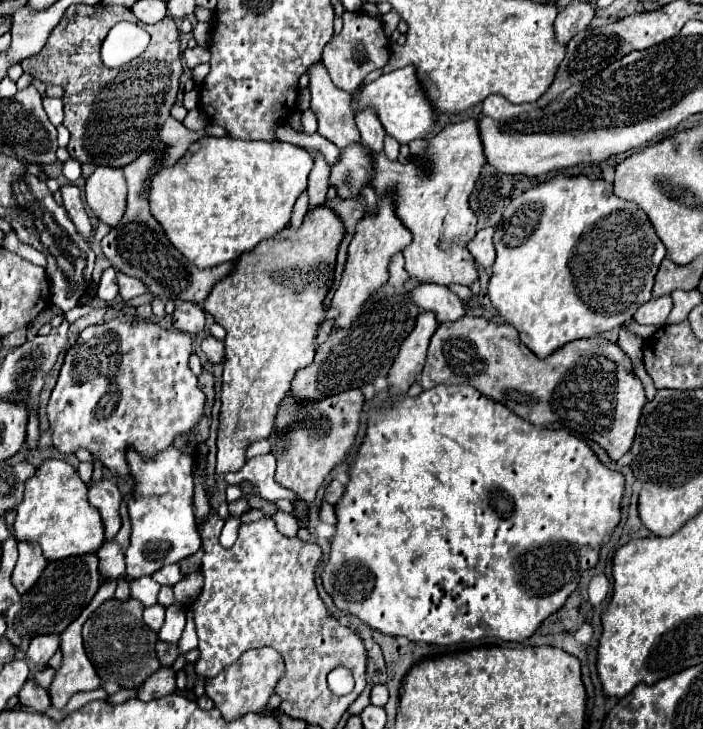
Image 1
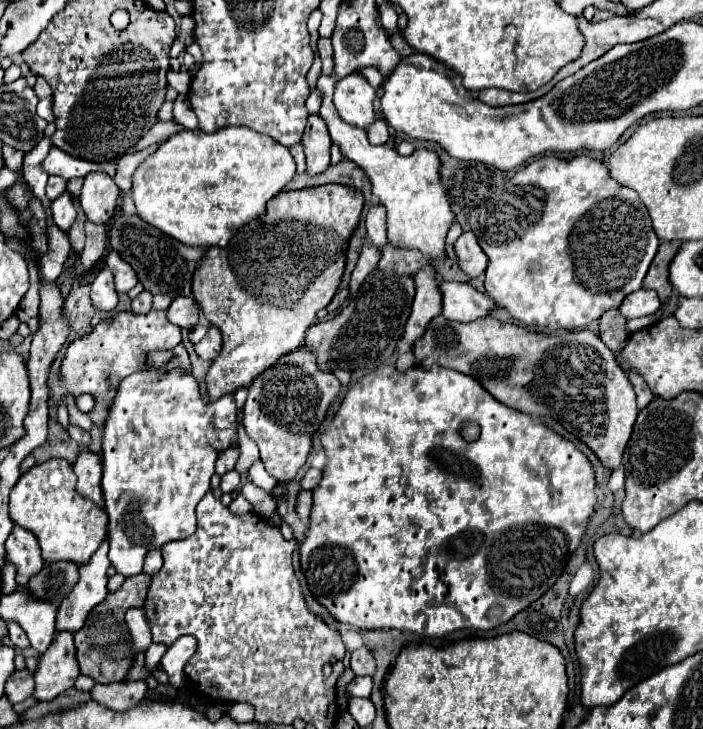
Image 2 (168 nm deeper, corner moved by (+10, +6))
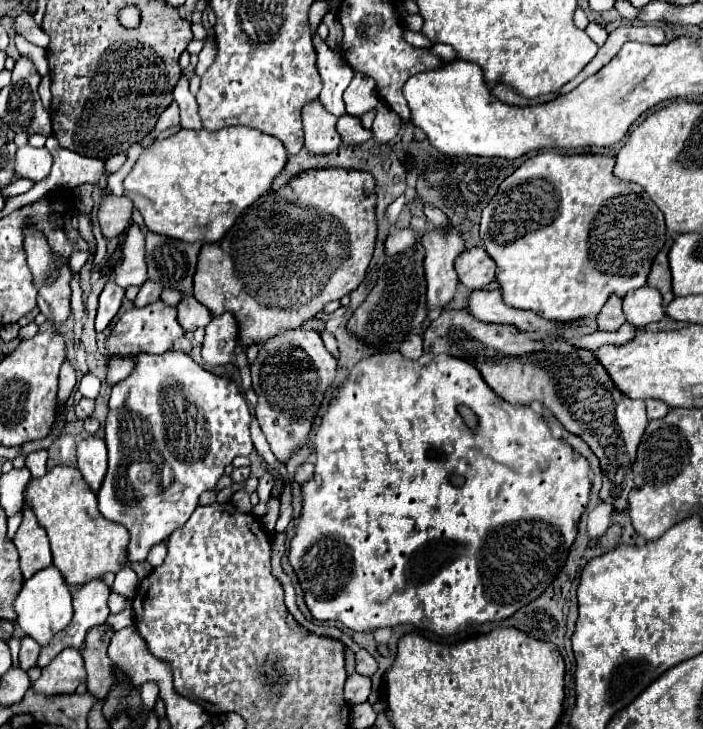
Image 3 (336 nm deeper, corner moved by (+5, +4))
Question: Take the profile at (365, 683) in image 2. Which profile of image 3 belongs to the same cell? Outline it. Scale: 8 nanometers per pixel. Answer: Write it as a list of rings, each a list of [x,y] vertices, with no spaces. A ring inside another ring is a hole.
[[[353,673],[347,679],[347,683],[345,683],[345,701],[349,705],[365,703],[369,693],[371,693],[371,679],[369,677],[361,677],[361,675]]]

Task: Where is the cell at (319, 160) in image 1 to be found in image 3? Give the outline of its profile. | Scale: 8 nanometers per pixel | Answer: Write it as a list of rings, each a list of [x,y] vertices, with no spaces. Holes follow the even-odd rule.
[[[315,99],[313,103],[305,105],[303,111],[303,129],[305,129],[305,149],[313,155],[331,153],[341,145],[341,137],[335,129],[337,117],[329,115],[321,101]]]

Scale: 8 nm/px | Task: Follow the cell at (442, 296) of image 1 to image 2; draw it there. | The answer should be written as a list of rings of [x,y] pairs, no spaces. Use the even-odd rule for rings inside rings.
[[[442,281],[438,283],[438,289],[442,293],[442,315],[452,321],[474,321],[488,315],[488,311],[494,307],[492,299],[468,283]]]

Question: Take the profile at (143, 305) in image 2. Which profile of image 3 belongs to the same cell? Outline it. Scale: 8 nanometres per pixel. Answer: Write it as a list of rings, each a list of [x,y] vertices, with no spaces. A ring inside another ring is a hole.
[[[147,281],[145,285],[141,285],[141,291],[137,293],[137,299],[133,301],[135,307],[145,307],[149,303],[155,303],[159,297],[161,297],[161,285],[159,283],[153,283],[153,281]]]

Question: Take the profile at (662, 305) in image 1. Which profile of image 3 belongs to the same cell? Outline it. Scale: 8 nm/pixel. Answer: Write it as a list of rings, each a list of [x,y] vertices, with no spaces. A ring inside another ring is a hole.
[[[639,287],[637,291],[629,291],[623,297],[623,313],[631,325],[643,329],[649,323],[655,323],[663,317],[661,293],[653,287]]]

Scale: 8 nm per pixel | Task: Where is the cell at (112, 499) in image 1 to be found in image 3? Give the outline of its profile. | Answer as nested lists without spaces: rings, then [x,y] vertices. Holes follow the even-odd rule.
[[[87,437],[77,445],[77,467],[93,491],[103,483],[107,471],[107,447],[101,437]]]

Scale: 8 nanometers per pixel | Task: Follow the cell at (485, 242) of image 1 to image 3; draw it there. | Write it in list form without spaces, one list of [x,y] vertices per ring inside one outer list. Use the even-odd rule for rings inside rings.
[[[483,247],[463,251],[455,259],[455,271],[459,275],[459,281],[469,291],[483,289],[485,285],[495,281],[495,263]]]

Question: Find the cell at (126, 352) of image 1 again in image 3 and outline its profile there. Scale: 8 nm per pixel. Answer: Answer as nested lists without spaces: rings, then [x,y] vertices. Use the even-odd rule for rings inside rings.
[[[157,301],[157,303],[151,303],[149,307],[135,307],[131,311],[127,311],[119,323],[115,325],[111,337],[107,339],[107,349],[111,351],[111,355],[115,357],[129,357],[129,355],[135,355],[139,351],[145,351],[145,353],[163,353],[163,351],[169,351],[173,341],[177,341],[179,337],[185,335],[185,331],[179,327],[177,323],[177,311],[175,307],[163,303],[163,301]]]

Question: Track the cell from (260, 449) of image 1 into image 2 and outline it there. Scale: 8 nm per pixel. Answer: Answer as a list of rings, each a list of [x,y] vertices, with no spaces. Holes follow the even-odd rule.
[[[232,445],[232,447],[224,449],[224,451],[220,451],[218,453],[218,459],[216,459],[216,475],[222,477],[230,469],[234,469],[238,457],[240,457],[240,447],[238,445]]]

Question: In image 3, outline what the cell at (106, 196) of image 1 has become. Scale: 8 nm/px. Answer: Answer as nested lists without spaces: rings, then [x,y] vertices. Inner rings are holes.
[[[107,195],[99,207],[99,225],[101,233],[105,239],[119,237],[127,227],[131,225],[131,215],[133,215],[133,203],[127,197],[115,197]]]

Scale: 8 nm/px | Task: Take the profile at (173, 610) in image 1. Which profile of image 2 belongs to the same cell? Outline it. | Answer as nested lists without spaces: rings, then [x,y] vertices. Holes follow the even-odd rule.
[[[152,643],[148,647],[148,651],[146,651],[146,665],[152,669],[154,665],[160,663],[160,659],[162,659],[164,653],[166,653],[166,645],[164,643]]]

